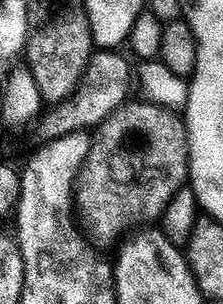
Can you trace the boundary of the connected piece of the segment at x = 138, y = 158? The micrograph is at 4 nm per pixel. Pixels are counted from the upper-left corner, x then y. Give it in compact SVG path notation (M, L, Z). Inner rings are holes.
M126 102L96 128L93 147L89 150L89 156L75 184L75 215L77 213L81 218L80 230L97 249L116 248L130 233L156 224L164 215L167 205L171 205L175 193L182 191L190 182L189 128L184 118L178 112L150 102L133 102Z

